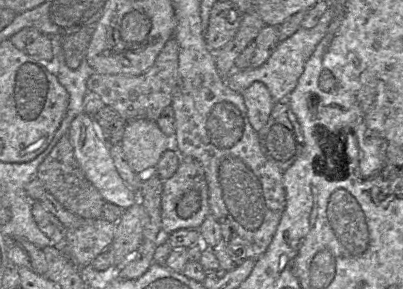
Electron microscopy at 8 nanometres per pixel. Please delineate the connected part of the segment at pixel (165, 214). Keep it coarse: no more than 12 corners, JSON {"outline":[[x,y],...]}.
{"outline":[[181,157],[163,181],[162,233],[199,229],[211,213],[203,166]]}

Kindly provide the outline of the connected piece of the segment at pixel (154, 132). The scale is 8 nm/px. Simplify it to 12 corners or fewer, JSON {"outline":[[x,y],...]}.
{"outline":[[126,121],[121,147],[136,172],[155,170],[171,139],[155,121]]}

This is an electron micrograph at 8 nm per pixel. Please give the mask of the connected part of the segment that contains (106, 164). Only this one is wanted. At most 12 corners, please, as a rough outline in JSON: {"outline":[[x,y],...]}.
{"outline":[[92,116],[71,122],[75,158],[106,202],[140,201],[118,173]]}

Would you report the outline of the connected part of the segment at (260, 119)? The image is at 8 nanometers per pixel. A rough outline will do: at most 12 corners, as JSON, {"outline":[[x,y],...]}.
{"outline":[[261,82],[241,95],[249,122],[258,132],[276,101]]}

